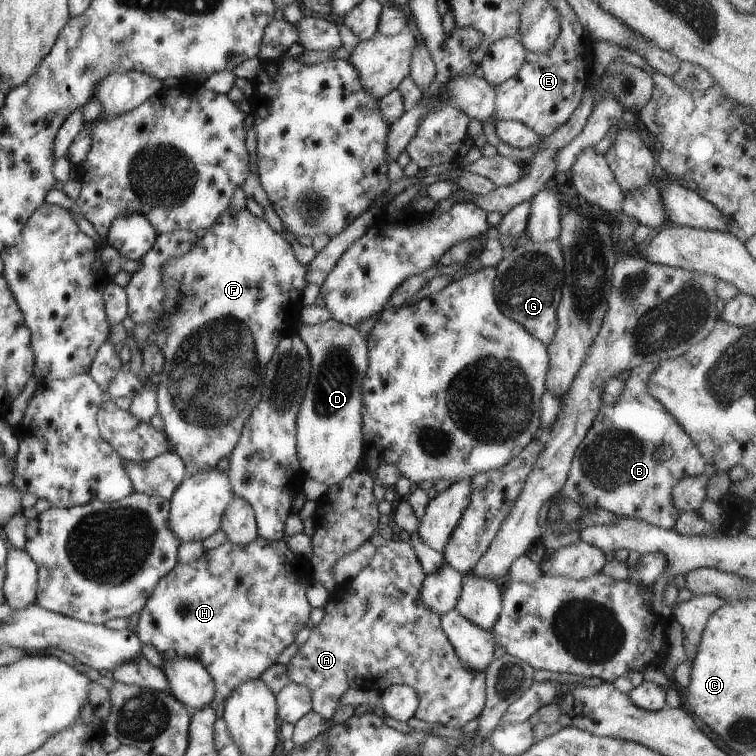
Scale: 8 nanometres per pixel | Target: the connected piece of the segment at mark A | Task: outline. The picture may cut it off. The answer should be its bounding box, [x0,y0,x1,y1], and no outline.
[287,540,485,728]

